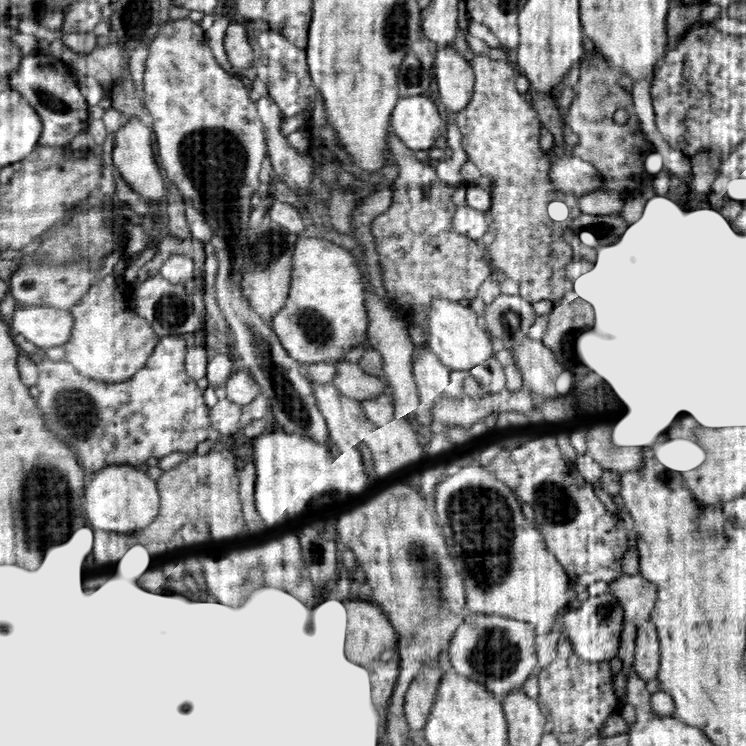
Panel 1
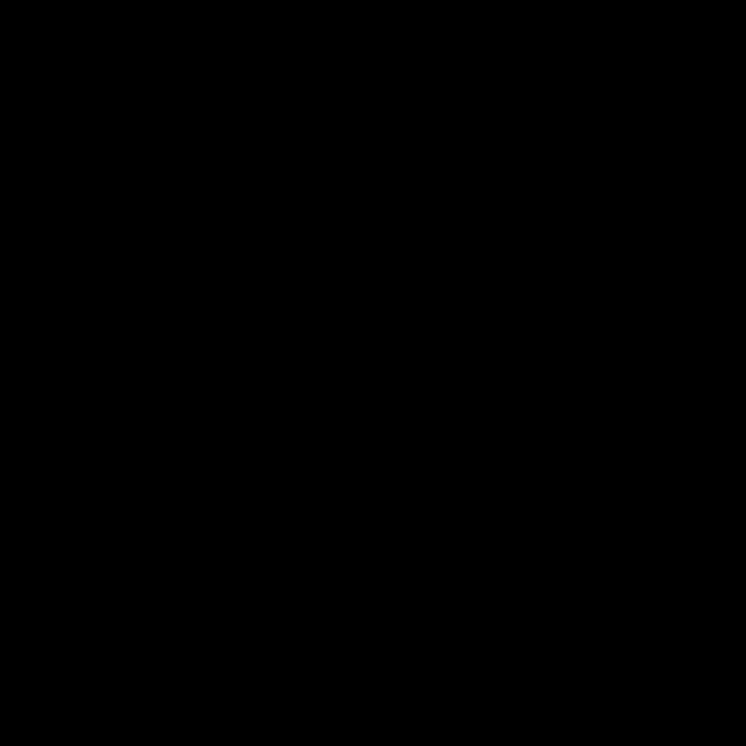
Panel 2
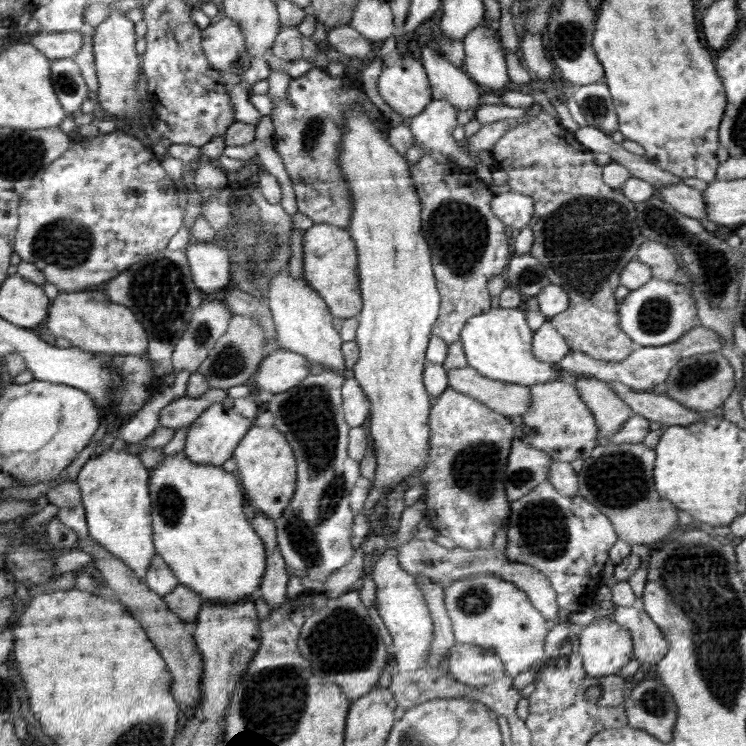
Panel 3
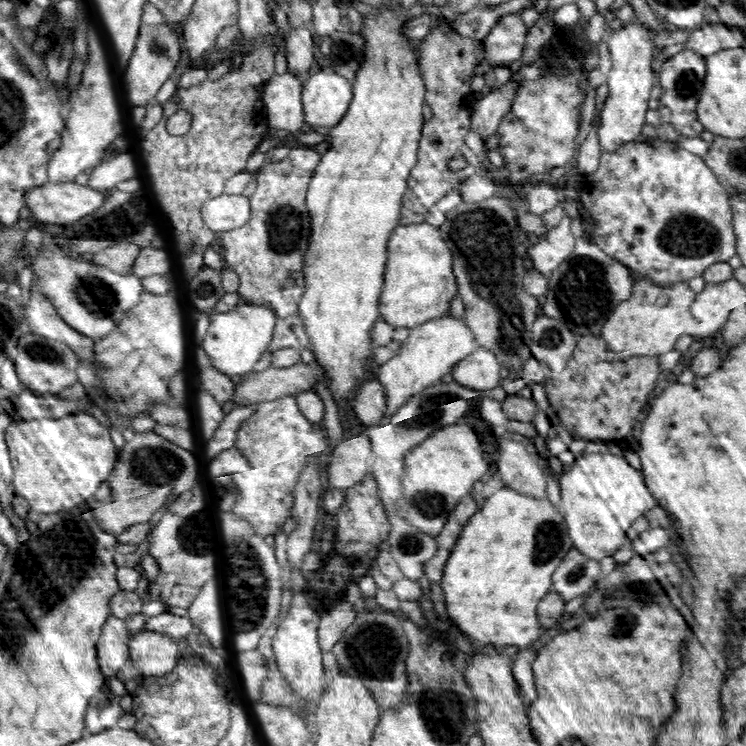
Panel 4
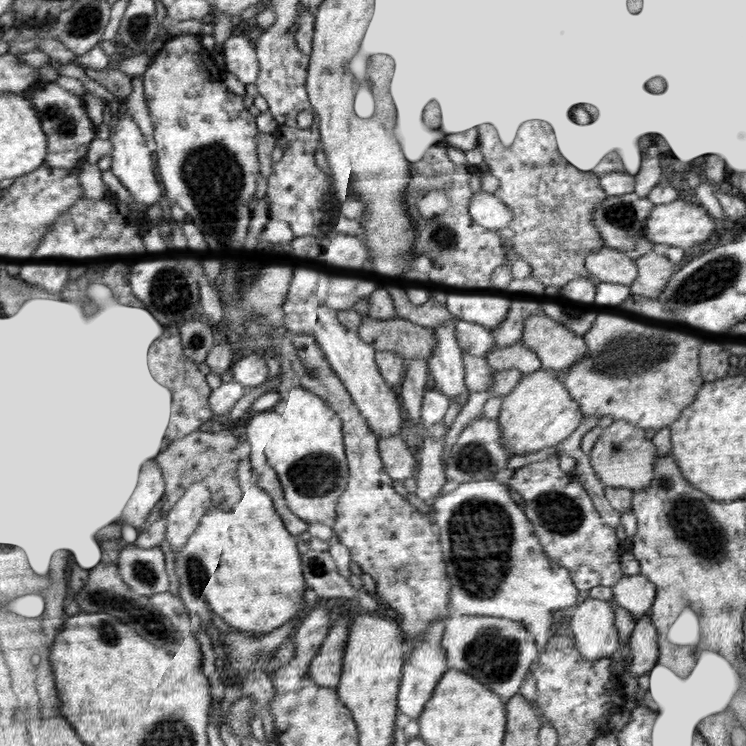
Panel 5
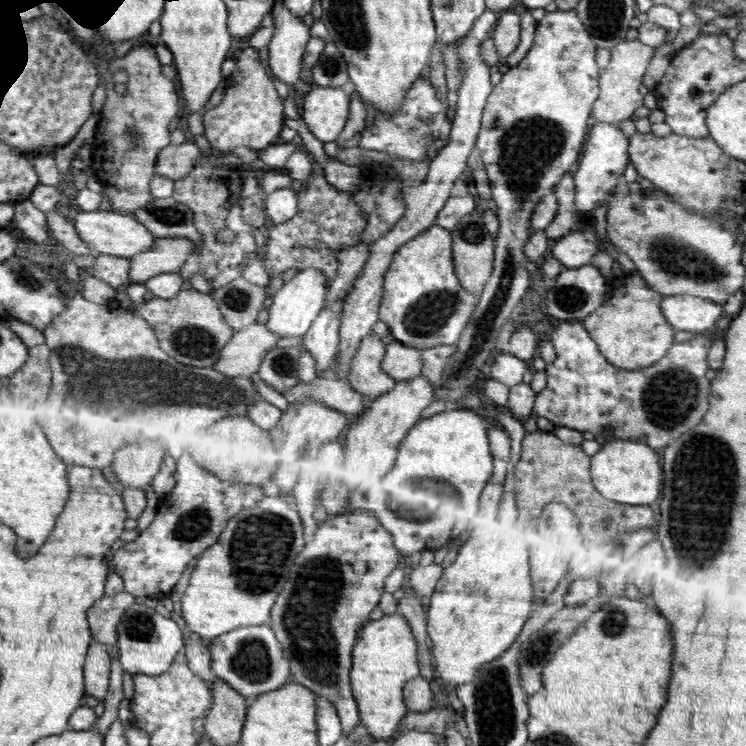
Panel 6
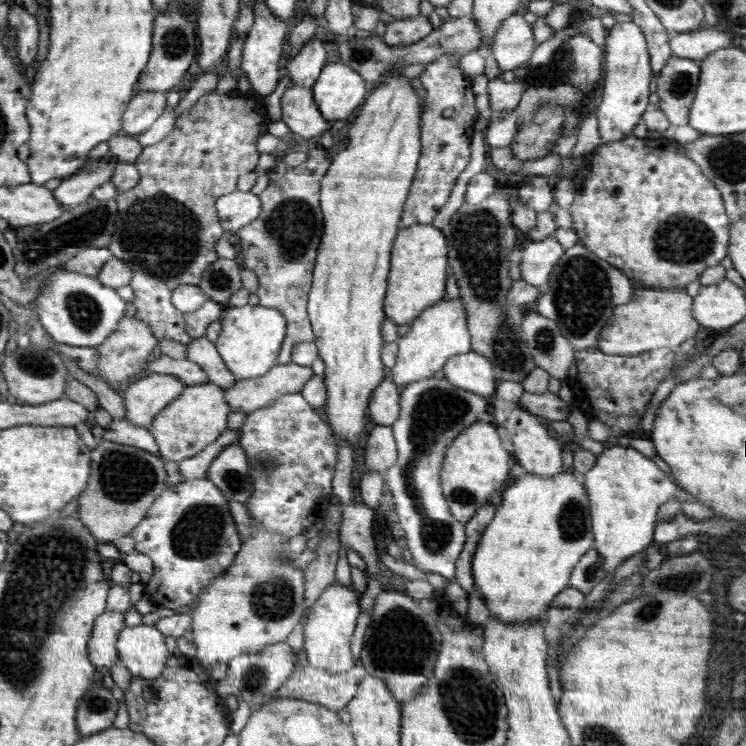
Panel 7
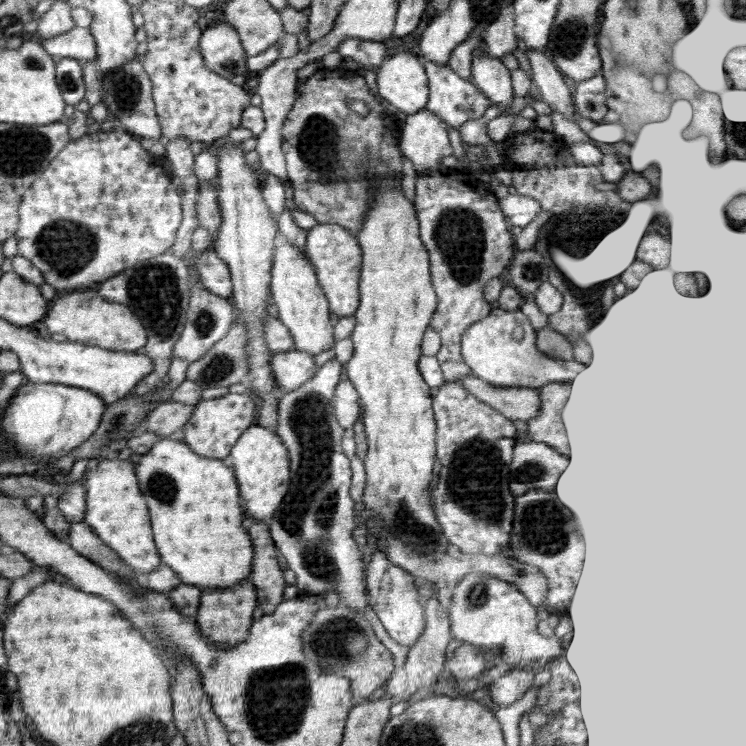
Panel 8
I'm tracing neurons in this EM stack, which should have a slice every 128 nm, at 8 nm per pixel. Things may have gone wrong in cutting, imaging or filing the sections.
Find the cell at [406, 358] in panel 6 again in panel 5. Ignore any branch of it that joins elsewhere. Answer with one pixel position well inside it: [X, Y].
[409, 339]

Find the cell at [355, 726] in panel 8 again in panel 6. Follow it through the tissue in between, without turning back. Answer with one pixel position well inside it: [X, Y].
[385, 655]

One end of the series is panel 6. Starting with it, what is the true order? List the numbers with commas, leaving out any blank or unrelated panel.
6, 1, 5, 4, 7, 3, 8

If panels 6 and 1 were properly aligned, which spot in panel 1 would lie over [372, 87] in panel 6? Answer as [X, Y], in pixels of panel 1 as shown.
[373, 99]

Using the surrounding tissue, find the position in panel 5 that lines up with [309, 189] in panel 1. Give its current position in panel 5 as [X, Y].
[310, 206]

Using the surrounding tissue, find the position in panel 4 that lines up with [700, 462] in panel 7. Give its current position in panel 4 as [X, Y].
[684, 467]

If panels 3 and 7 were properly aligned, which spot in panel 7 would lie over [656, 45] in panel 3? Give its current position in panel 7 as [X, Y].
[89, 45]

